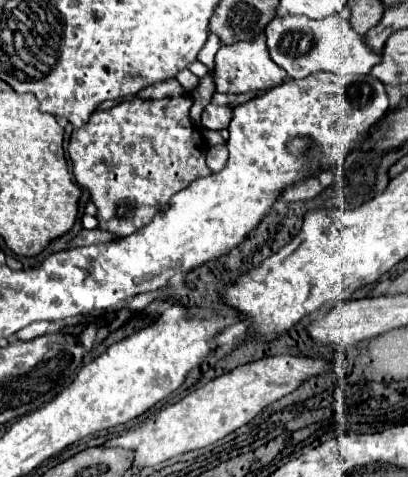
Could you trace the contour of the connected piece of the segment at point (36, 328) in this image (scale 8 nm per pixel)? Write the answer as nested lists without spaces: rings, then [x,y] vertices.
[[[35,321],[27,327],[23,327],[21,331],[17,331],[17,337],[23,339],[23,341],[29,341],[29,339],[35,339],[39,335],[45,335],[45,333],[51,333],[59,327],[59,323],[53,323],[53,321]]]

